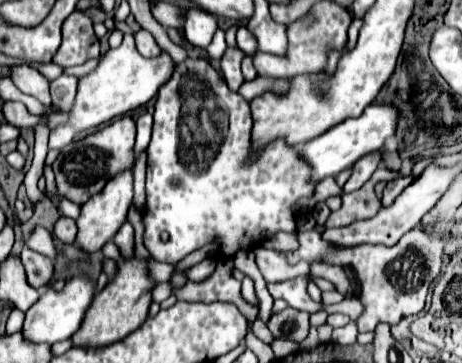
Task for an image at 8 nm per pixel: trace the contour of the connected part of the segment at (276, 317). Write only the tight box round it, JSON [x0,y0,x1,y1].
[267,308,309,344]

